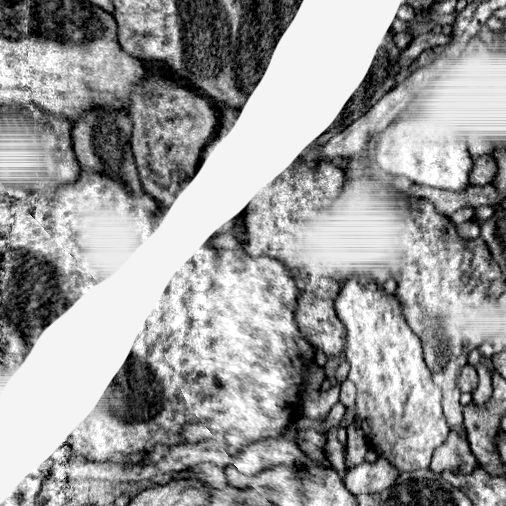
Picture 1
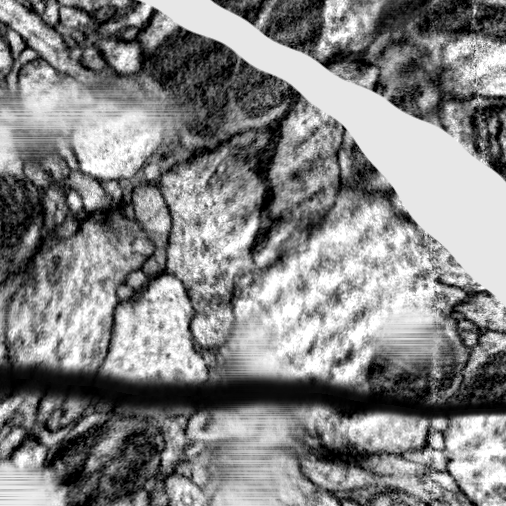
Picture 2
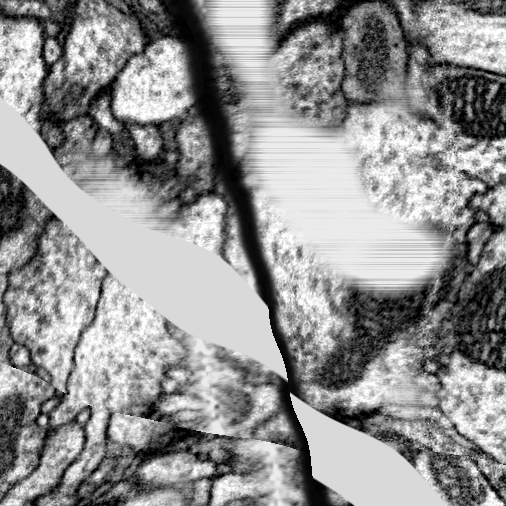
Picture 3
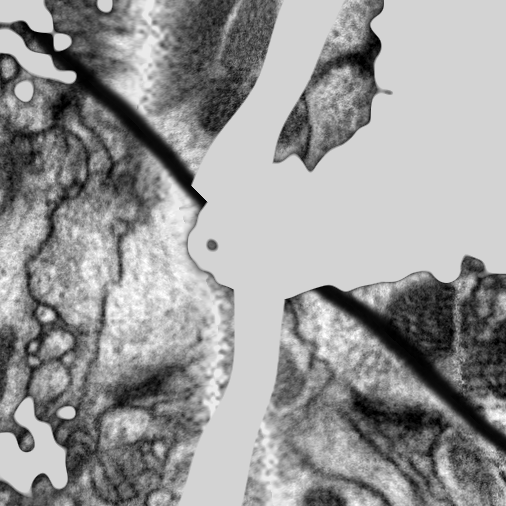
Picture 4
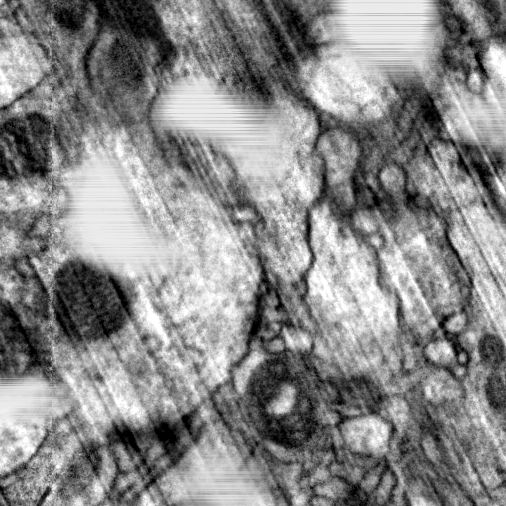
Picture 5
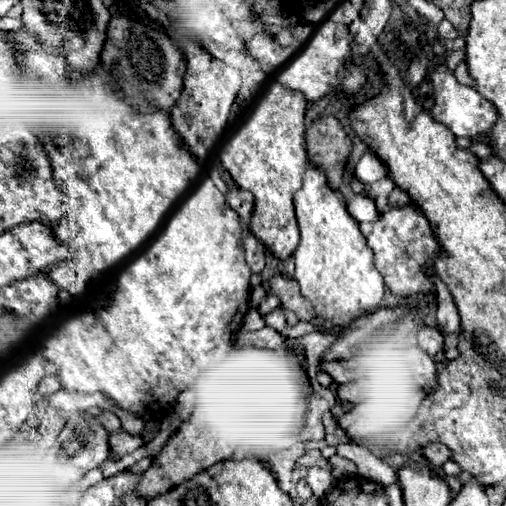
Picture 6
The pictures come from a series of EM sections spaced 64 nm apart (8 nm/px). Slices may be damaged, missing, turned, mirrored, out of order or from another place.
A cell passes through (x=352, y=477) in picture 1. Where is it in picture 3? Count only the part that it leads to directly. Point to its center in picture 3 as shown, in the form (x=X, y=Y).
(x=158, y=471)

